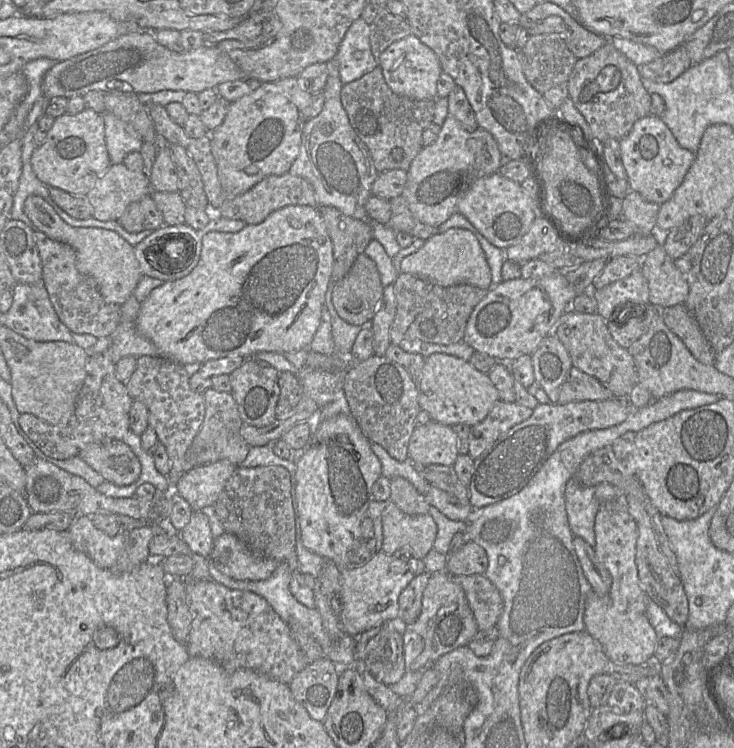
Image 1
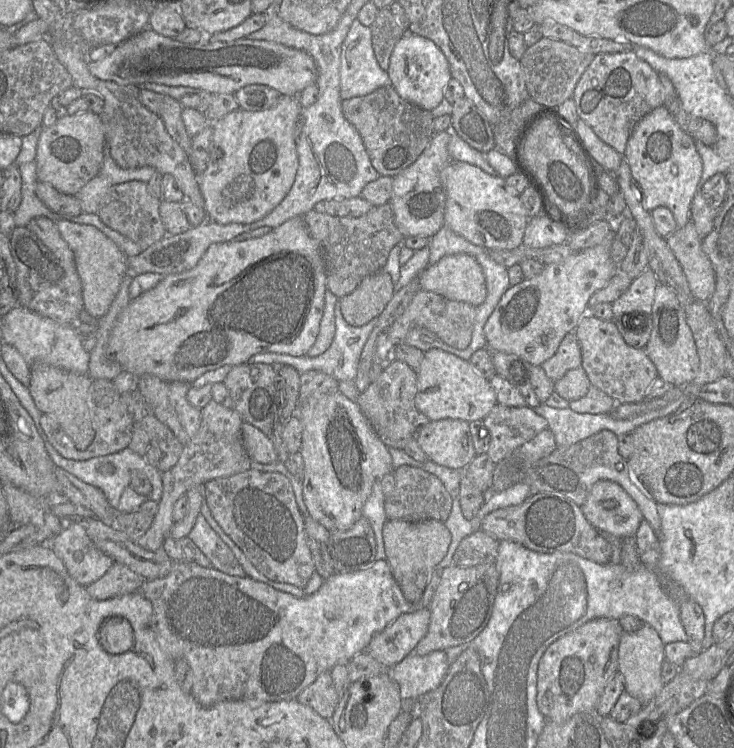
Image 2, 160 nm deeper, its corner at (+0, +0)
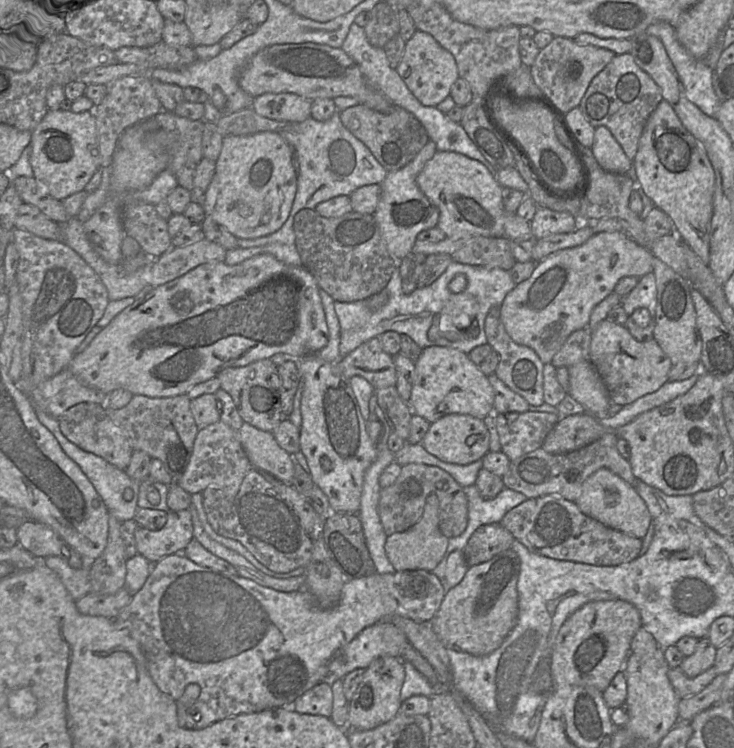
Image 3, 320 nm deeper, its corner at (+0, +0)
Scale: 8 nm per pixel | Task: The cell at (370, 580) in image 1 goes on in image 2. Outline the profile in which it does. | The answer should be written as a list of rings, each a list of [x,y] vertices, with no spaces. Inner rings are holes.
[[[376,560],[367,569],[349,573],[334,573],[324,580],[320,589],[312,595],[297,598],[291,594],[276,590],[275,588],[253,580],[247,576],[238,577],[223,573],[213,567],[200,566],[194,562],[174,561],[168,574],[157,579],[145,579],[139,592],[147,598],[153,608],[153,630],[162,650],[173,660],[184,659],[192,672],[192,696],[204,707],[210,707],[224,701],[245,700],[252,703],[274,702],[292,700],[310,685],[321,673],[330,671],[337,664],[348,664],[351,658],[365,651],[372,637],[391,624],[402,614],[411,613],[421,608],[429,608],[431,600],[439,585],[440,574],[433,571],[425,585],[421,583],[421,597],[418,602],[409,602],[405,599],[396,580],[393,577],[388,561]]]

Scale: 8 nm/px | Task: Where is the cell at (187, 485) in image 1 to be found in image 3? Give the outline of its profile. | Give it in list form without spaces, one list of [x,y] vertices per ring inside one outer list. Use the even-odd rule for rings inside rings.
[[[167,510],[167,521],[158,530],[138,526],[135,530],[137,553],[156,563],[171,554],[181,554],[193,539],[191,512]]]

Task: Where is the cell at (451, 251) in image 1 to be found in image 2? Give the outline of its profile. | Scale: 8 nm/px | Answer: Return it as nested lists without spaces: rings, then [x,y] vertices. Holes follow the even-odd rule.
[[[468,254],[449,255],[427,266],[419,275],[422,289],[439,294],[447,299],[467,302],[475,307],[487,296],[486,280],[480,264]]]

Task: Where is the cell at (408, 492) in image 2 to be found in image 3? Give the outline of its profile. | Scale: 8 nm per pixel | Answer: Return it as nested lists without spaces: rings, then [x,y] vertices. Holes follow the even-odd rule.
[[[409,463],[401,466],[395,482],[380,491],[378,512],[387,536],[403,532],[414,526],[422,517],[426,500],[434,494],[439,500],[439,529],[447,537],[461,535],[468,524],[468,499],[463,487],[446,471],[436,466]]]

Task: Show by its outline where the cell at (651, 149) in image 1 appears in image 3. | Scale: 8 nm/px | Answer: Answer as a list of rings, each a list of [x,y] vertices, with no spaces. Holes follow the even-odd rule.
[[[664,99],[648,118],[633,159],[638,182],[655,207],[673,221],[682,241],[708,266],[710,255],[710,226],[713,216],[715,173],[701,143],[683,126],[672,106]]]

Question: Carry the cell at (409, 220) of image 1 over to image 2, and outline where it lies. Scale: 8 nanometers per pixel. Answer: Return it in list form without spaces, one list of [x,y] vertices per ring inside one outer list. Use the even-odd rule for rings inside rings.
[[[389,202],[360,217],[336,217],[311,210],[303,219],[310,236],[321,248],[327,288],[338,299],[353,292],[366,276],[383,269],[391,249],[402,245],[405,238],[395,224]]]

